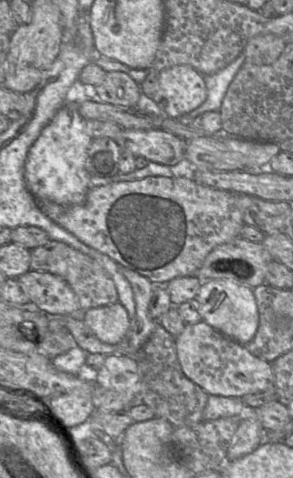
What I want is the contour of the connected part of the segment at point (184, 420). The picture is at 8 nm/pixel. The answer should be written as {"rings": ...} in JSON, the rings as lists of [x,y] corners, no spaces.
{"rings":[[[156,323],[148,340],[134,357],[141,378],[139,402],[150,407],[156,417],[166,419],[174,427],[190,426],[202,420],[209,395],[182,371],[176,353],[175,337]]]}

